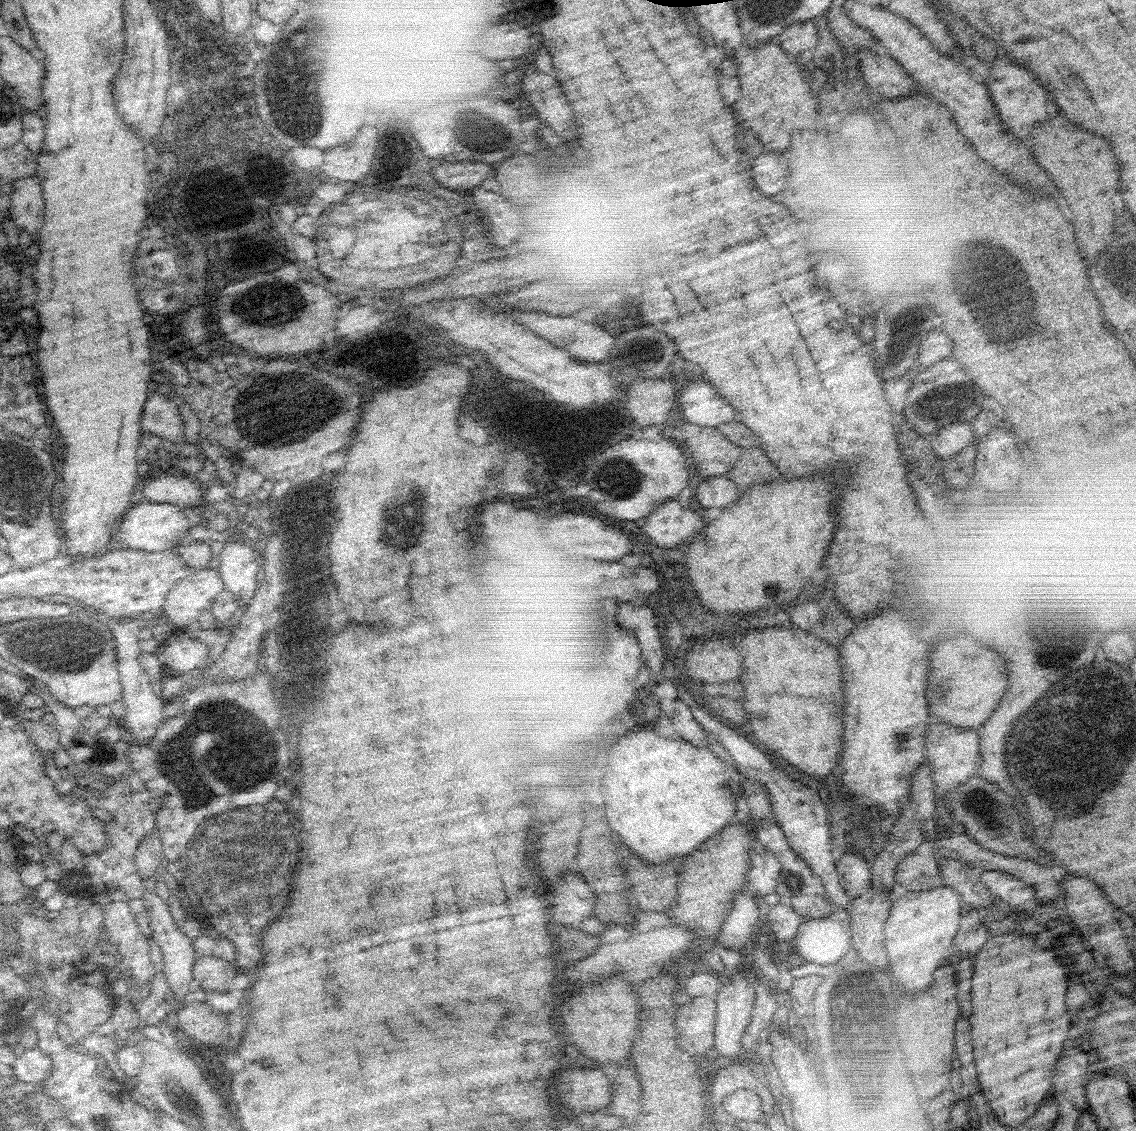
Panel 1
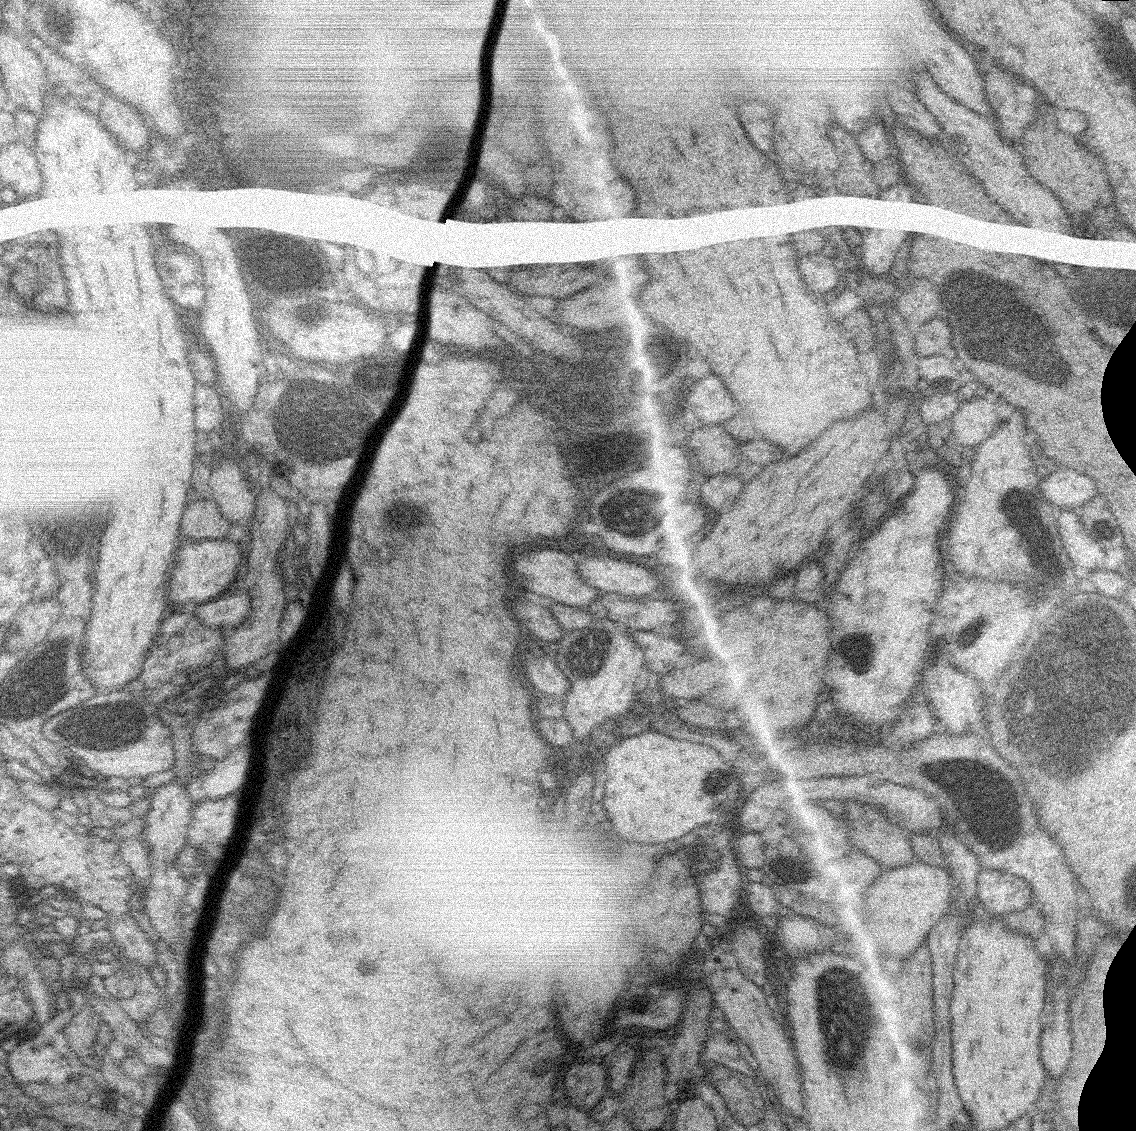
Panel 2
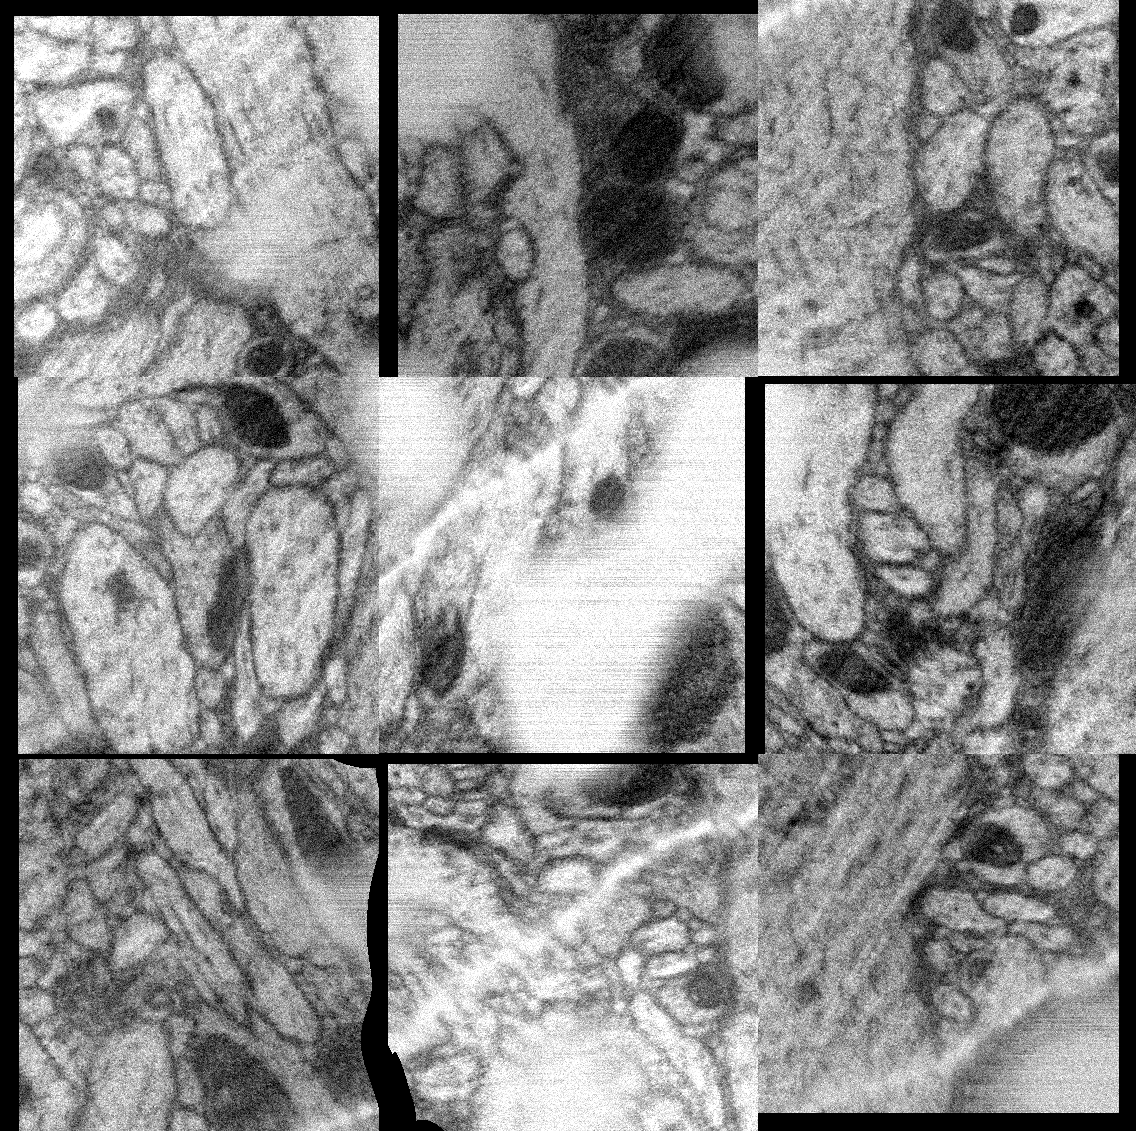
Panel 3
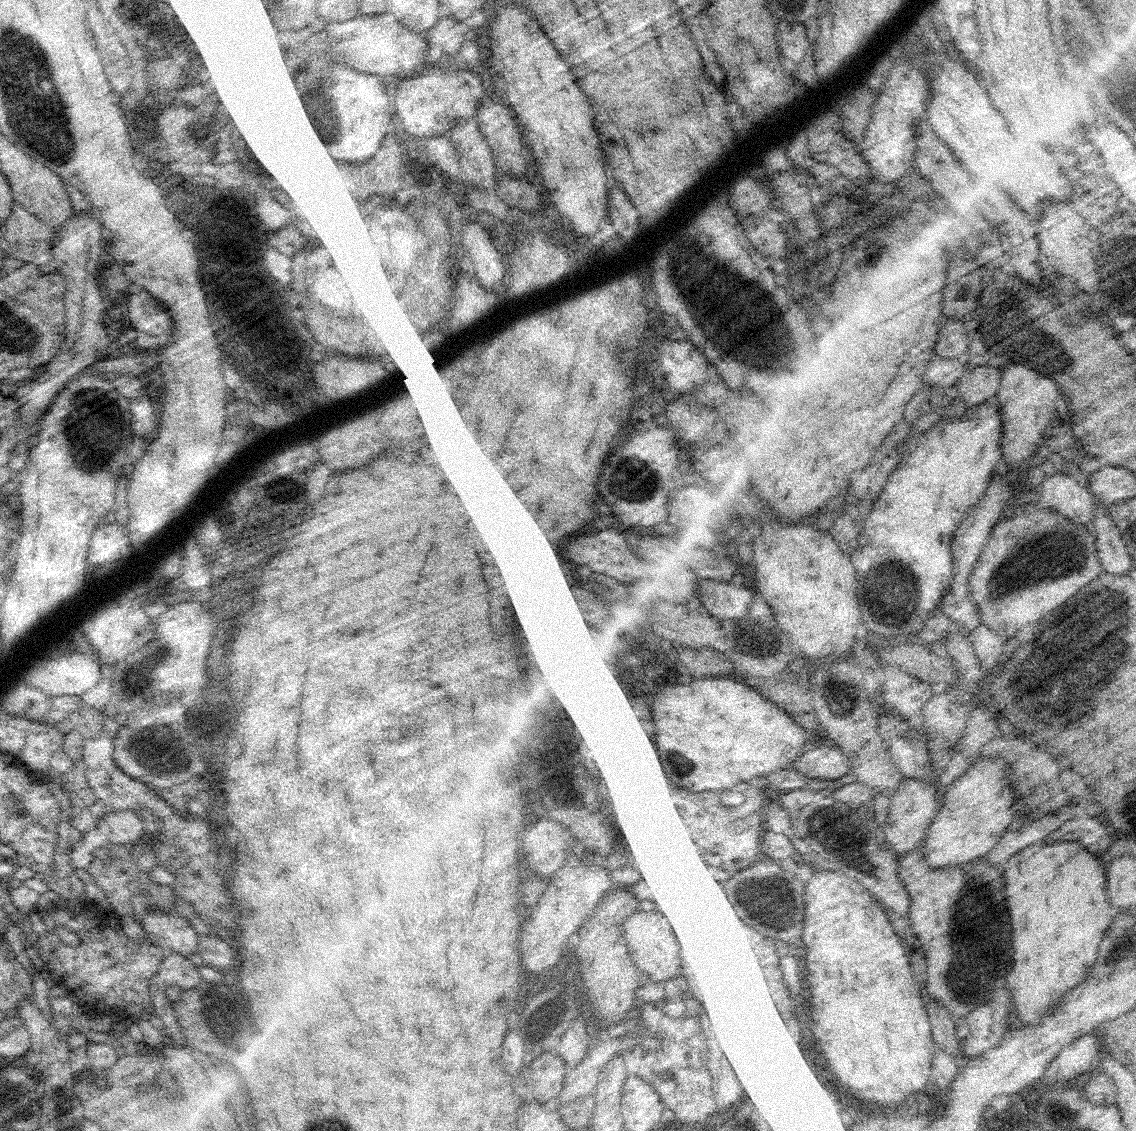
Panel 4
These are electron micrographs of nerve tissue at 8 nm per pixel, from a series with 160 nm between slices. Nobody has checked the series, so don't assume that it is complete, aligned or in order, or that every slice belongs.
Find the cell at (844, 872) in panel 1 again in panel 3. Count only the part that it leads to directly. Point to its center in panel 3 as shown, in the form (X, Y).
(113, 443)

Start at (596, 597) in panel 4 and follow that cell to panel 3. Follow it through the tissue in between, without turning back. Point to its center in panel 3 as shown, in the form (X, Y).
(943, 956)

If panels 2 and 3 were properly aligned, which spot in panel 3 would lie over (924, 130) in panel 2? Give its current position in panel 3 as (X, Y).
(148, 876)

